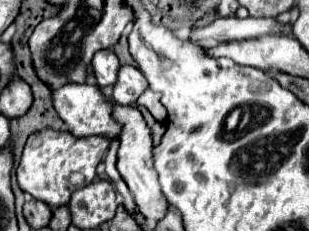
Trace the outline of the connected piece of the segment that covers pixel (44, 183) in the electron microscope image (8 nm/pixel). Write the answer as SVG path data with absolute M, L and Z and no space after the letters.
M45 129L27 139L21 163L17 167L17 183L25 193L45 201L49 207L67 205L73 191L89 185L95 179L95 169L103 161L107 149L109 139L103 135L75 137L69 131Z

